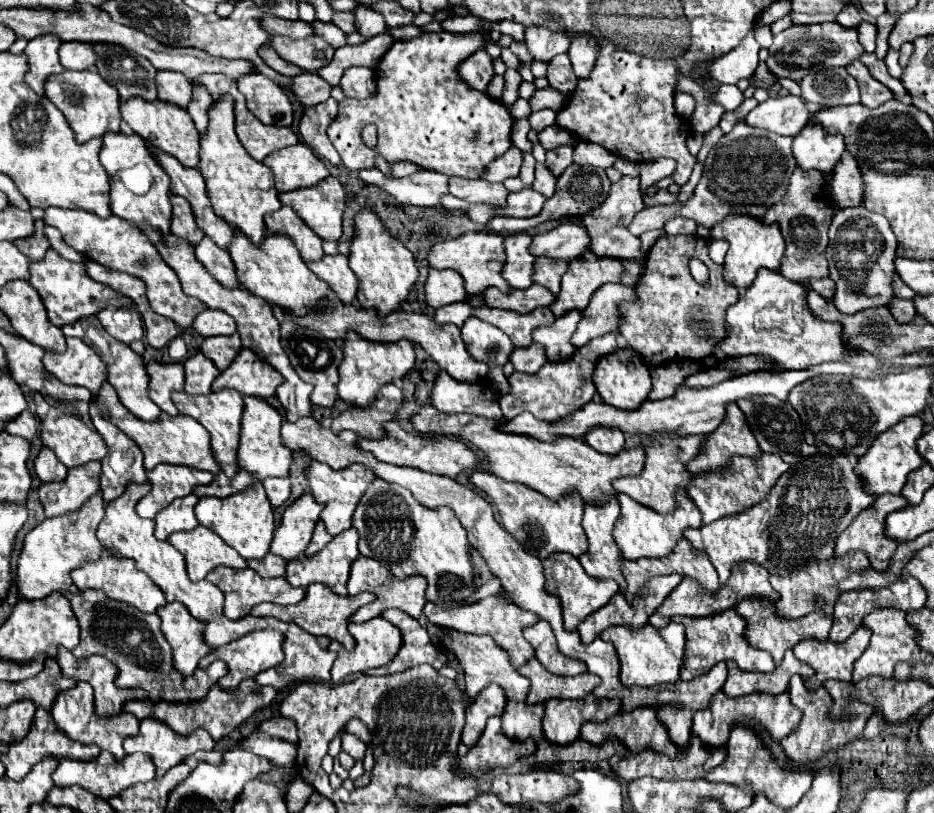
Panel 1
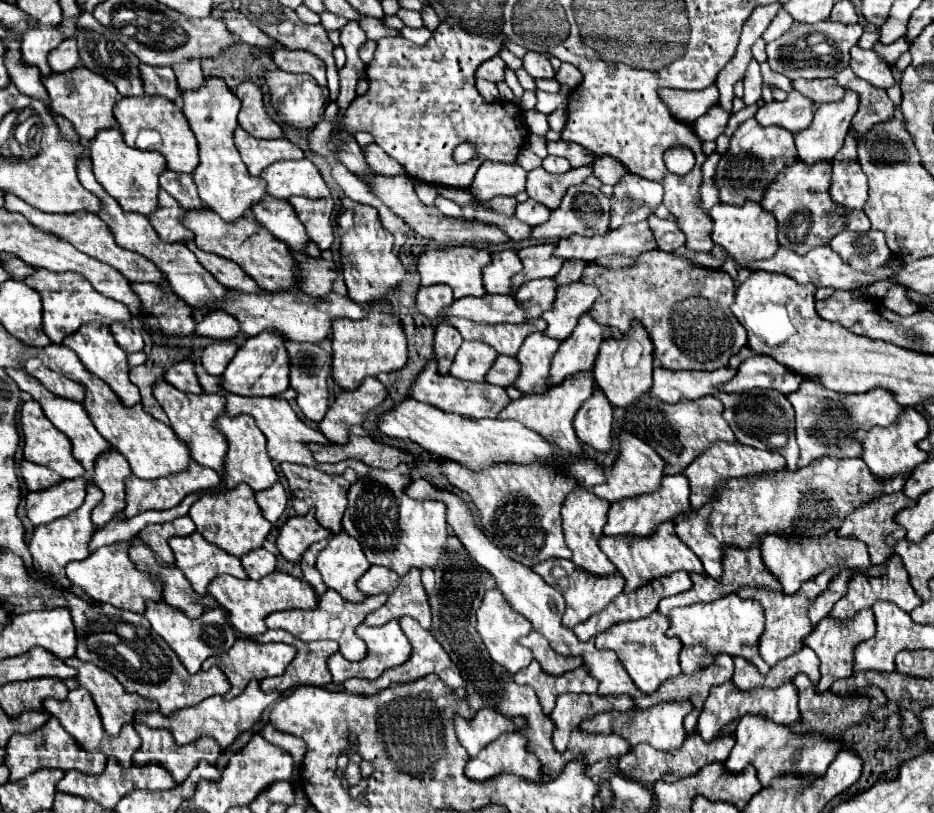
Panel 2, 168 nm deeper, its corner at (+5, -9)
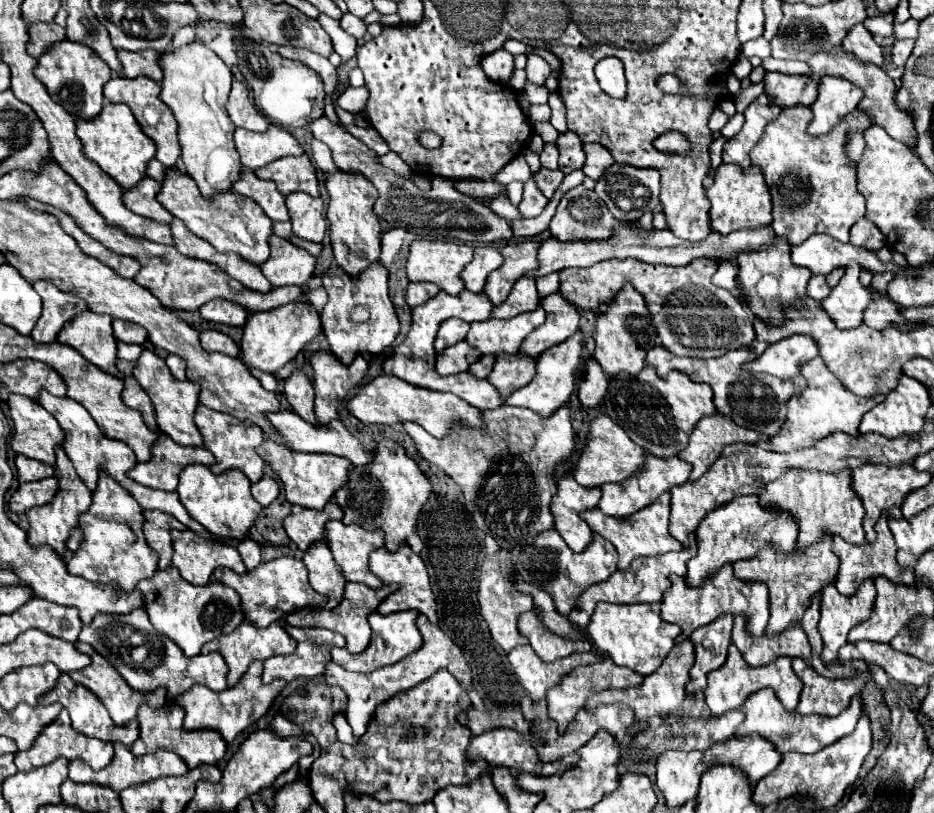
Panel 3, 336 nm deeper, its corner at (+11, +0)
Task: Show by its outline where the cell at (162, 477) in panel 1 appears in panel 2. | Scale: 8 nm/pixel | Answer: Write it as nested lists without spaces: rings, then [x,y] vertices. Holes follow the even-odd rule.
[[[191,461],[189,469],[183,471],[183,473],[167,475],[167,477],[153,479],[153,481],[145,481],[145,479],[139,479],[139,477],[131,475],[131,477],[125,479],[127,507],[123,509],[123,513],[125,513],[125,517],[135,517],[137,513],[143,513],[143,511],[149,511],[149,509],[171,509],[171,507],[179,505],[185,495],[205,491],[205,489],[213,489],[213,487],[219,487],[219,485],[221,485],[221,475],[215,473],[213,469],[197,465],[195,461]]]

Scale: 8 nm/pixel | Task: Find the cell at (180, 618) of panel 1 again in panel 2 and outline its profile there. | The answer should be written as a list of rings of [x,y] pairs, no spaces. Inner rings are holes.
[[[147,601],[143,615],[149,619],[153,631],[159,637],[163,637],[169,643],[169,647],[179,655],[181,663],[187,667],[189,673],[197,673],[207,657],[225,653],[237,641],[237,633],[229,623],[223,607],[207,607],[207,611],[203,611],[201,617],[189,619],[183,611],[167,605],[165,601]]]

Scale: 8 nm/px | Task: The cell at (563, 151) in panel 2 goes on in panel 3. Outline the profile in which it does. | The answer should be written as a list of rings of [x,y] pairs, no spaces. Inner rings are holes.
[[[565,132],[559,134],[557,142],[555,142],[557,150],[559,150],[559,168],[569,174],[577,168],[581,168],[585,164],[585,150],[583,150],[583,142],[577,134],[573,132]]]

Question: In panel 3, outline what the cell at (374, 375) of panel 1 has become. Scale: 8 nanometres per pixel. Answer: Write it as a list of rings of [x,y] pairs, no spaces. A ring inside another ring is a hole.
[[[379,262],[373,264],[369,272],[361,272],[357,280],[349,280],[349,276],[341,272],[341,268],[331,266],[323,274],[323,288],[327,290],[329,300],[321,312],[321,324],[331,352],[341,364],[349,366],[355,356],[365,352],[379,356],[395,342],[399,320],[387,292],[387,270]]]

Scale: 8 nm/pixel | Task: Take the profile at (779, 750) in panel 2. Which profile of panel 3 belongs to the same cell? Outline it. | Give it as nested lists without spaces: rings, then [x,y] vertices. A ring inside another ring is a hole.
[[[769,688],[753,692],[753,696],[749,696],[745,700],[745,704],[741,706],[745,720],[743,724],[735,730],[735,738],[743,738],[749,734],[759,734],[761,738],[765,738],[767,742],[771,742],[775,746],[777,752],[785,754],[785,752],[801,752],[801,754],[813,754],[833,742],[837,742],[841,736],[847,736],[849,732],[853,732],[859,716],[861,716],[861,700],[859,696],[855,696],[849,704],[847,710],[843,710],[839,716],[801,716],[797,712],[785,712],[781,708],[781,704],[777,704],[777,698],[773,696],[773,692],[769,692]]]

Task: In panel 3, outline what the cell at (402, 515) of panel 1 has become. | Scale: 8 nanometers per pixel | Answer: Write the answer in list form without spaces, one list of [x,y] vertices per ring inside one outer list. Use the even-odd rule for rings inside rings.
[[[385,440],[377,448],[373,464],[355,466],[349,472],[347,482],[335,492],[333,498],[343,510],[343,524],[357,524],[369,532],[381,530],[385,534],[385,548],[395,552],[411,534],[417,532],[417,520],[431,492],[433,486],[423,476],[417,462],[411,460],[399,444]]]

